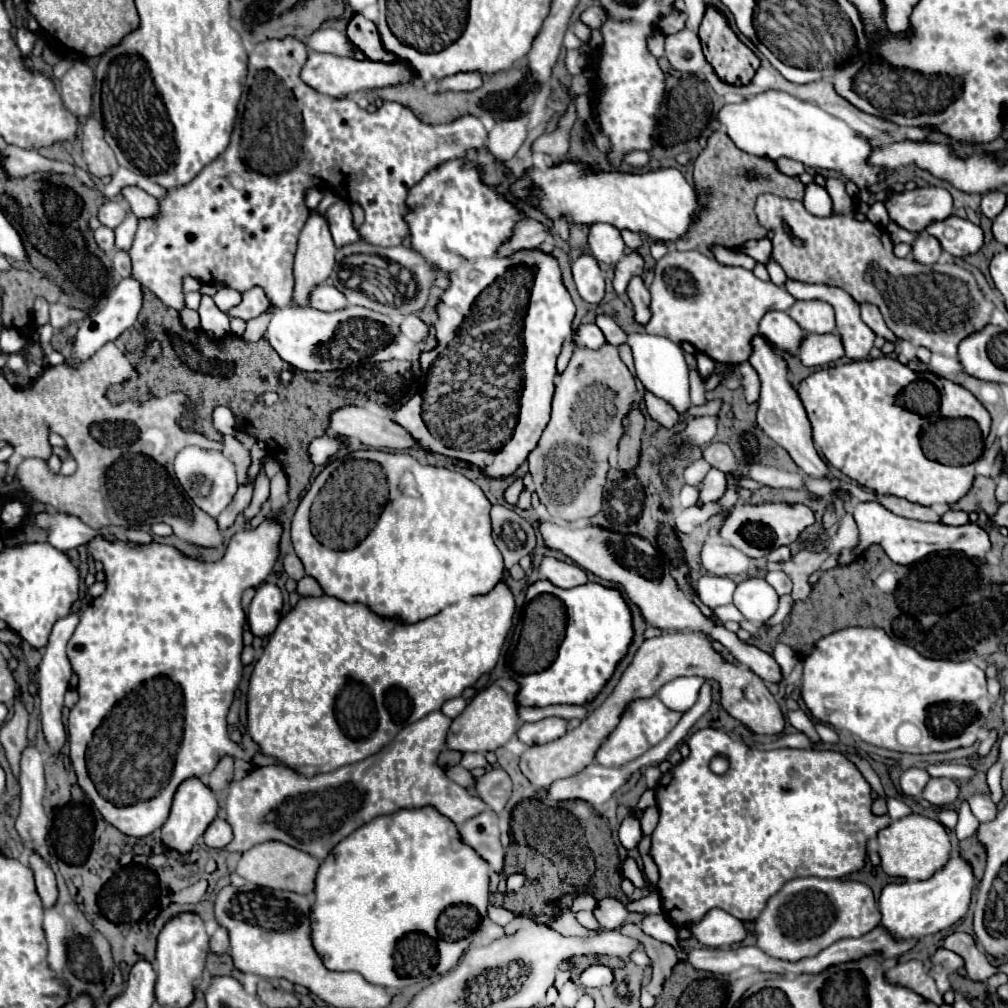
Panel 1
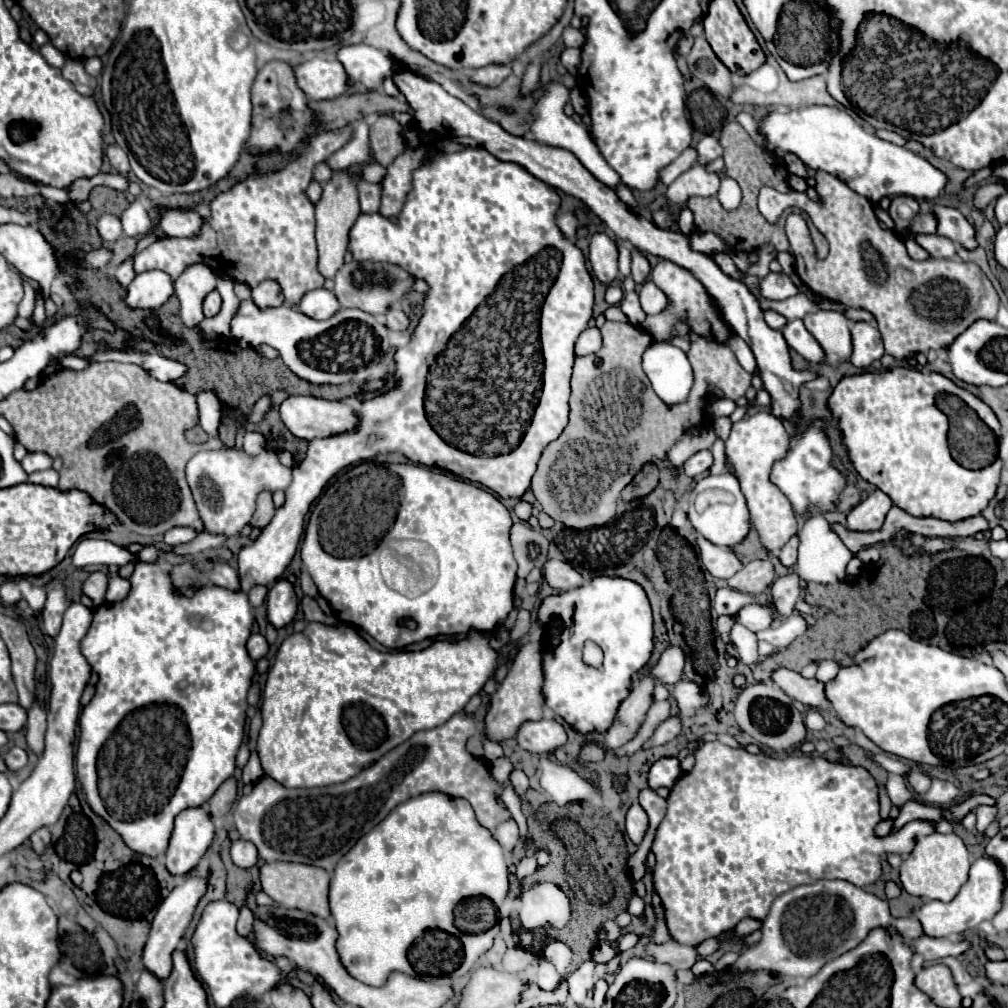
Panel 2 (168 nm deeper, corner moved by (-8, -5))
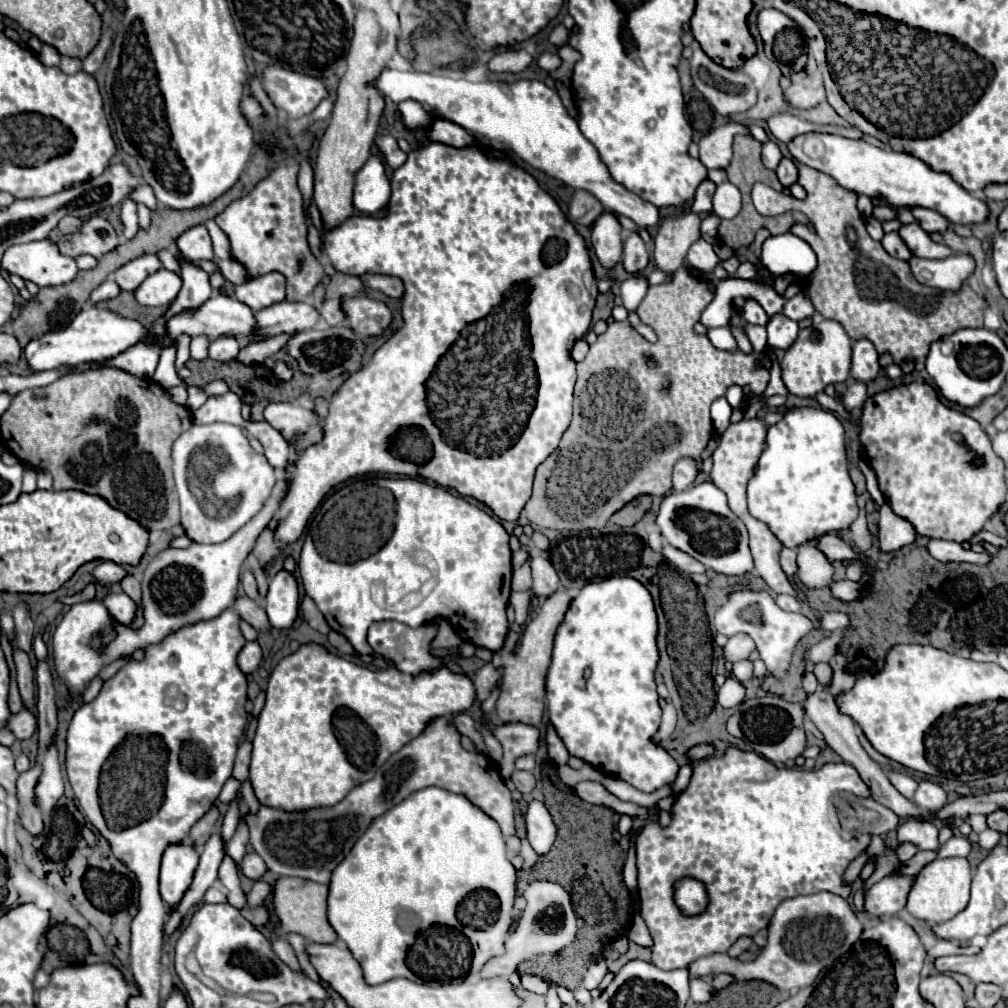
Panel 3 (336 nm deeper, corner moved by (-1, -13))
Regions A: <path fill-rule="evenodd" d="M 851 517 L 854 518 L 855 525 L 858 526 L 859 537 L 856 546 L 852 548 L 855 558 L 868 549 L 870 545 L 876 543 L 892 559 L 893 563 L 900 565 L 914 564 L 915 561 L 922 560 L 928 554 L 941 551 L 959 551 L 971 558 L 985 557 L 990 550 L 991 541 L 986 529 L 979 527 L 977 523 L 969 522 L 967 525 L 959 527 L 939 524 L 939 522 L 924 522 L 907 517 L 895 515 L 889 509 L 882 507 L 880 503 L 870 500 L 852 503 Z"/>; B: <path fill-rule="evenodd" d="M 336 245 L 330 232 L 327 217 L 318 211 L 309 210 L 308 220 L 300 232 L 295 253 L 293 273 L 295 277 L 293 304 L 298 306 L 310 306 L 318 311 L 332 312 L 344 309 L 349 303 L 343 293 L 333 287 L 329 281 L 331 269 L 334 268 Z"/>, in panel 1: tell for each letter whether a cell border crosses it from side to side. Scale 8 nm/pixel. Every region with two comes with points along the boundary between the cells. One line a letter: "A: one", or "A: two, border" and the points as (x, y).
A: one
B: two, border (328, 282), (320, 282), (309, 291), (307, 297), (308, 305)

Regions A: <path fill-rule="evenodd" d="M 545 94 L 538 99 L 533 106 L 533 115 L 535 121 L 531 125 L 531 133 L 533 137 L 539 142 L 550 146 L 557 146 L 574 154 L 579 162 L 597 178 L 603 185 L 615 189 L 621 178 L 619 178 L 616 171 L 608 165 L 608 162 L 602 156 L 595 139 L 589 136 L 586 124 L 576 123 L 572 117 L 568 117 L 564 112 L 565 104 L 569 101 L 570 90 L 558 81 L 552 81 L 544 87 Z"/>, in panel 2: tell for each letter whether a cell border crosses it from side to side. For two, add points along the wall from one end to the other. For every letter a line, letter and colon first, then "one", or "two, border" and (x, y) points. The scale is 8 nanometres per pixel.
A: one

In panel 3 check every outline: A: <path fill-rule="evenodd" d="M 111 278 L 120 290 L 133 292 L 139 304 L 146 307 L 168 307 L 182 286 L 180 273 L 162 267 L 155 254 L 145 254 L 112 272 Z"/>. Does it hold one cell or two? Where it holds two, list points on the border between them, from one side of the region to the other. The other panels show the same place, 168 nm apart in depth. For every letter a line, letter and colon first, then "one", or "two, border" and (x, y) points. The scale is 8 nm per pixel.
A: two, border (162, 267), (151, 273), (134, 290), (134, 293)

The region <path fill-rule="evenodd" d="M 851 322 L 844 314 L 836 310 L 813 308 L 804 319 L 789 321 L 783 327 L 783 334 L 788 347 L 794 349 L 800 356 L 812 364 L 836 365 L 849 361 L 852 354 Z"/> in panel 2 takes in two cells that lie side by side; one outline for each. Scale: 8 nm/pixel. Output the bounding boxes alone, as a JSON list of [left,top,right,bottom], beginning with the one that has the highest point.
[[803,307,853,365],[781,319,827,364]]

